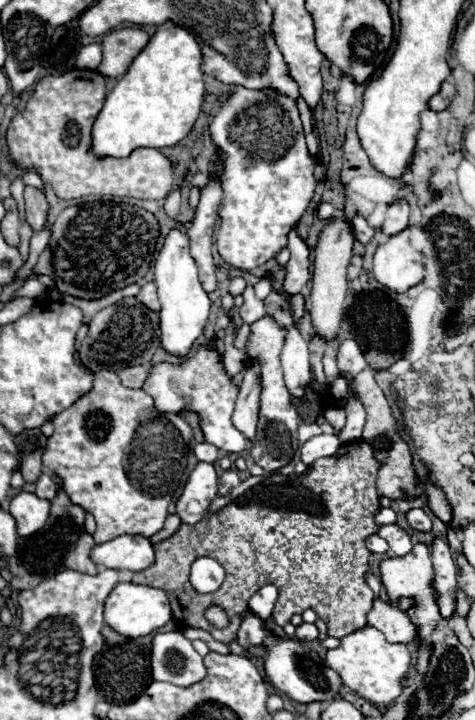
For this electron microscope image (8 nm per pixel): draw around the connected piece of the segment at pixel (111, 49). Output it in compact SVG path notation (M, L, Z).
M121 28L103 36L103 62L97 68L103 76L121 78L135 56L147 46L149 34L141 28Z

